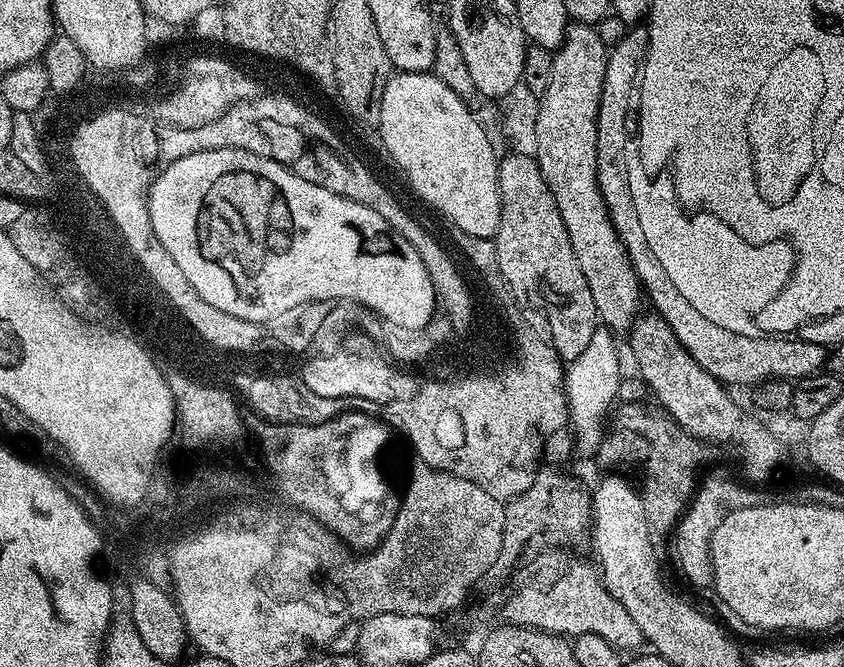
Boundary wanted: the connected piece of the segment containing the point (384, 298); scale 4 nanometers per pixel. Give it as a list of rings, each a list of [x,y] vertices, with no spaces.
[[[308,182],[308,192],[292,192],[290,232],[284,232],[284,250],[276,254],[274,264],[268,262],[268,272],[260,274],[260,288],[276,296],[276,304],[280,304],[284,316],[276,316],[276,320],[280,320],[280,324],[292,322],[292,328],[298,318],[286,318],[291,312],[307,309],[316,302],[333,303],[340,299],[356,300],[386,322],[410,328],[429,327],[434,320],[432,315],[438,312],[436,288],[418,250],[406,238],[397,235],[373,205],[362,205],[320,189],[312,182]]]

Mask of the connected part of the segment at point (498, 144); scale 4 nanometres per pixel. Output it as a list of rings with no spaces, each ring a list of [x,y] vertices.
[[[512,78],[504,92],[479,94],[477,105],[468,108],[472,115],[472,123],[480,128],[488,142],[492,163],[496,168],[502,167],[516,153],[524,154],[532,164],[540,166],[539,142],[536,135],[539,99],[540,96],[533,91],[526,79]]]

